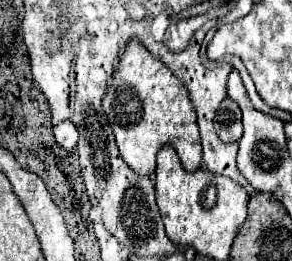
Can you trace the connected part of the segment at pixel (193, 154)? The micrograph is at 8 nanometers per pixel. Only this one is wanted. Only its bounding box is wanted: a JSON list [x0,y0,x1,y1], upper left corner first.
[103,39,201,177]

